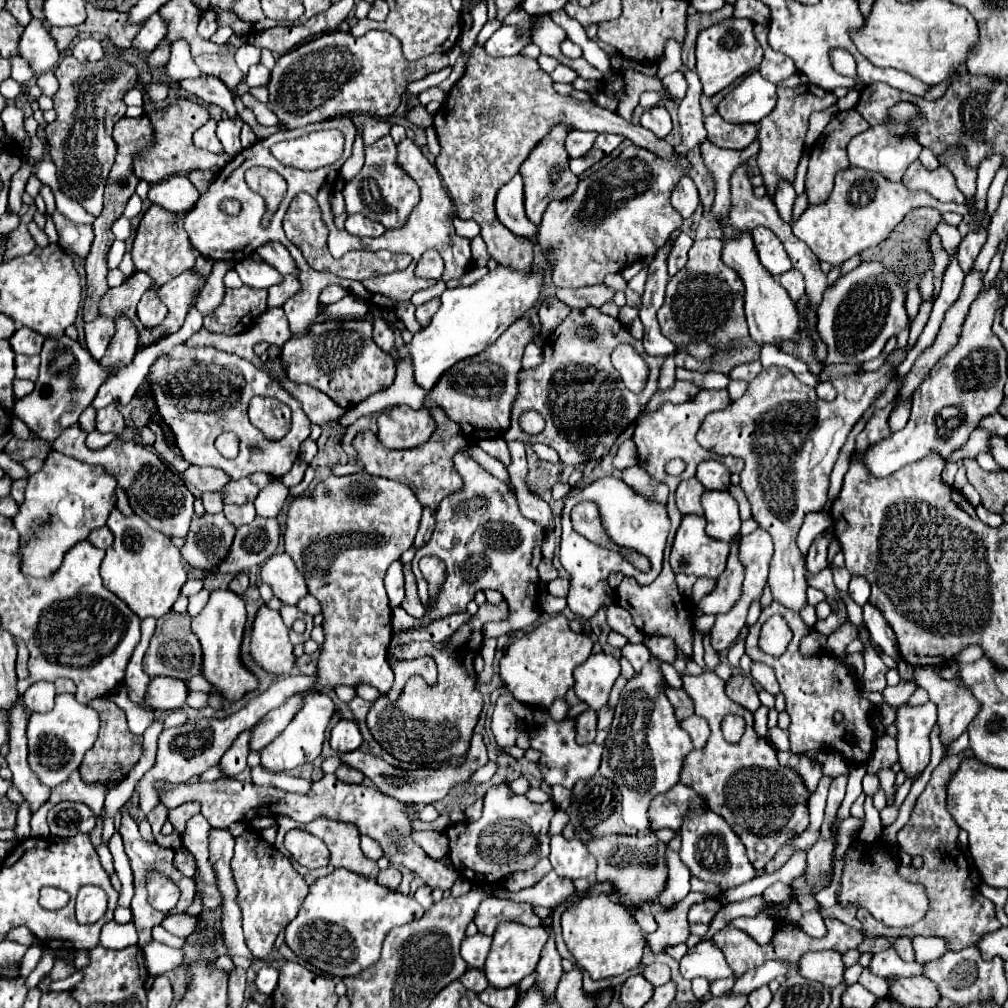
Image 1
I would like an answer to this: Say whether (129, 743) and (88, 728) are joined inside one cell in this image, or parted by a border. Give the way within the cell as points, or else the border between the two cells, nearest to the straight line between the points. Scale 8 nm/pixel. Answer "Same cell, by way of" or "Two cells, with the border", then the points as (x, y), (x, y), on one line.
Two cells, with the border (78, 772), (84, 756), (88, 753), (88, 750), (94, 747), (99, 736), (99, 714), (89, 705)

